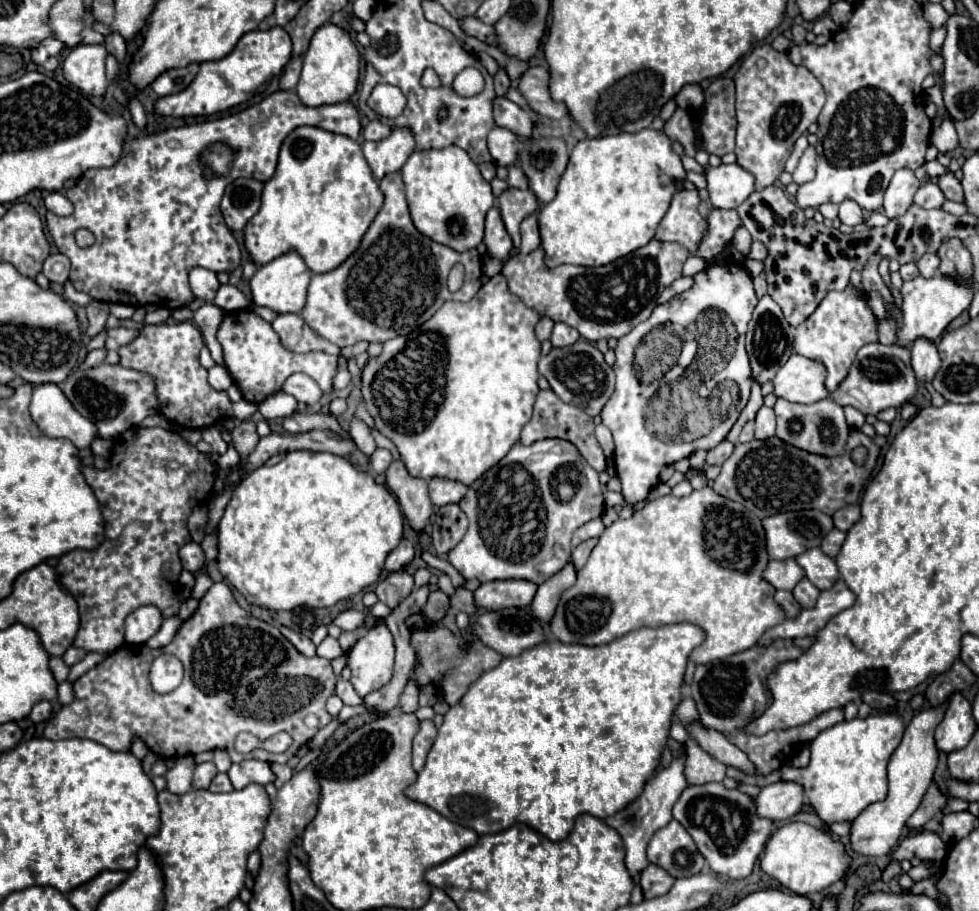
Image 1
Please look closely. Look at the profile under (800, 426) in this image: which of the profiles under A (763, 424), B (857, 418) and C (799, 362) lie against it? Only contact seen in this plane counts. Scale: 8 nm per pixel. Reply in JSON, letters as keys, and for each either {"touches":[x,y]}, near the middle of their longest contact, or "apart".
{"A":{"touches":[775,420]},"B":{"touches":[845,418]},"C":{"touches":[801,403]}}

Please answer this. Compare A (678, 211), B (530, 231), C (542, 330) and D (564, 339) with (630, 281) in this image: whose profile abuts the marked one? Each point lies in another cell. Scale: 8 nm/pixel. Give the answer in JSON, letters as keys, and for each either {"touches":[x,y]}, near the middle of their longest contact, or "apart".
{"A":{"touches":[674,241]},"B":{"touches":[530,251]},"C":{"touches":[549,317]},"D":{"touches":[571,326]}}

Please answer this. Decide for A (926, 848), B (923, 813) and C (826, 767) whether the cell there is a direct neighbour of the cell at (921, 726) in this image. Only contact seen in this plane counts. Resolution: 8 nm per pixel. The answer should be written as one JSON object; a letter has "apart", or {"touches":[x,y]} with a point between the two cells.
{"A":{"touches":[897,844]},"B":{"touches":[917,807]},"C":{"touches":[887,778]}}

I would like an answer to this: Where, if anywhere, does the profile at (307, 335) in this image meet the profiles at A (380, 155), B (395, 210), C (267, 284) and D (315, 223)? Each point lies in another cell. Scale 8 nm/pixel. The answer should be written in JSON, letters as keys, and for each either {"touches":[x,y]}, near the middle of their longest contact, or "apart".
{"A":"apart","B":{"touches":[318,332]},"C":{"touches":[289,312]},"D":"apart"}

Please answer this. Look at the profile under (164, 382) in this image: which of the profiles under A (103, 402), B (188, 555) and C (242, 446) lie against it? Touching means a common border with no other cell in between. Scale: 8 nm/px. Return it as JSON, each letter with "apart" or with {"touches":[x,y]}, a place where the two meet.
{"A":{"touches":[150,375]},"B":"apart","C":{"touches":[244,419]}}

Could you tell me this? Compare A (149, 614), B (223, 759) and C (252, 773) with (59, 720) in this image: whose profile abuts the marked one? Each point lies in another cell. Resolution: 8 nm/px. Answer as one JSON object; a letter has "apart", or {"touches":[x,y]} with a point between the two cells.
{"A":{"touches":[133,643]},"B":{"touches":[227,752]},"C":{"touches":[252,758]}}

